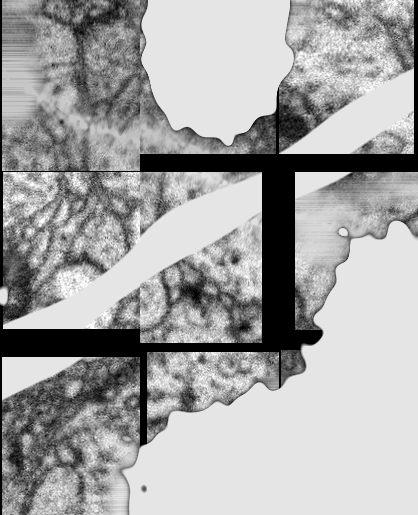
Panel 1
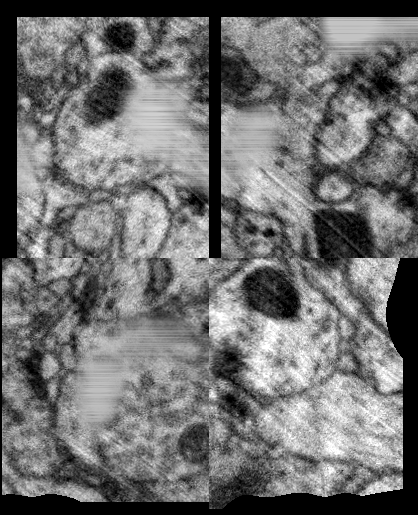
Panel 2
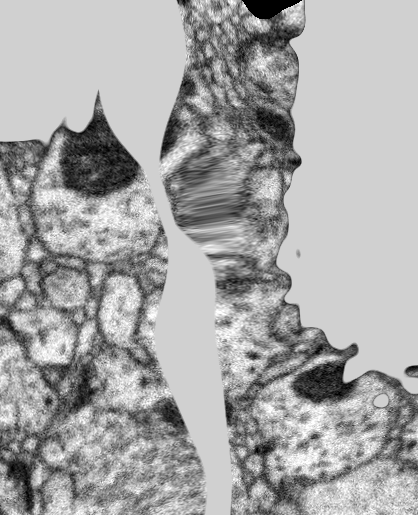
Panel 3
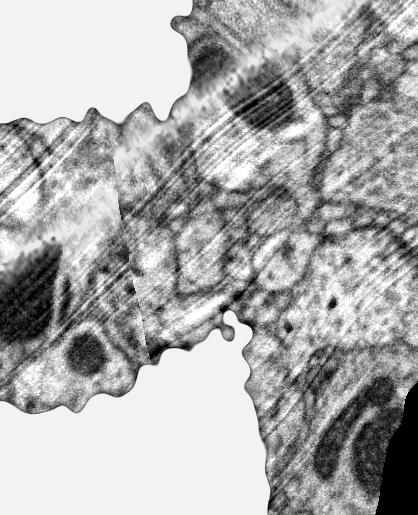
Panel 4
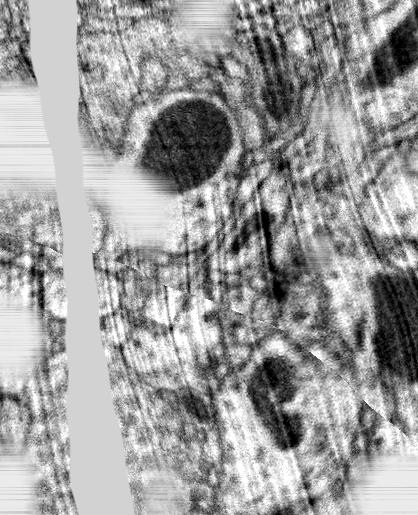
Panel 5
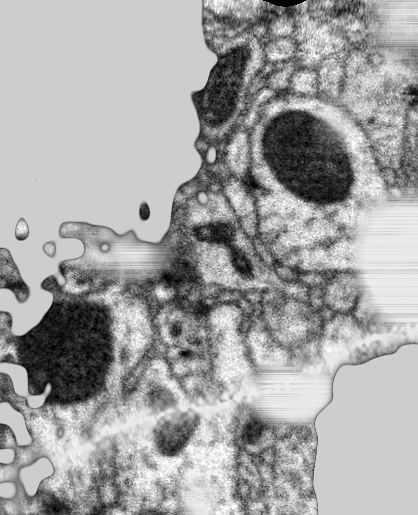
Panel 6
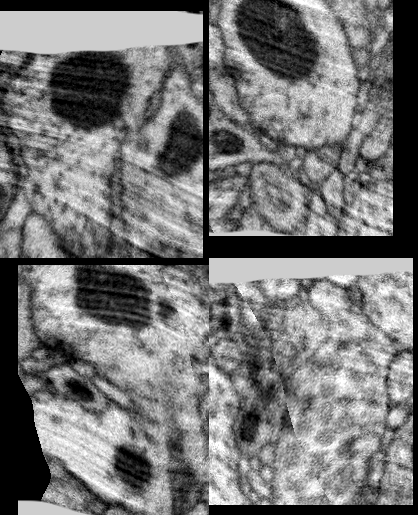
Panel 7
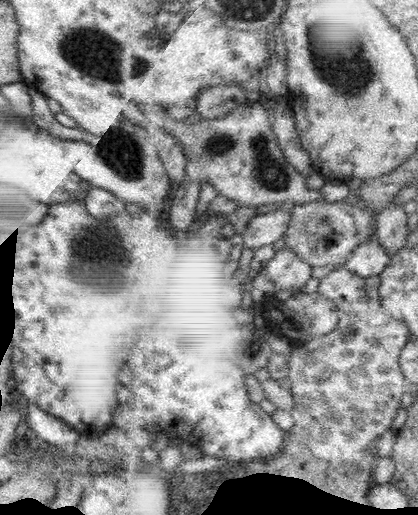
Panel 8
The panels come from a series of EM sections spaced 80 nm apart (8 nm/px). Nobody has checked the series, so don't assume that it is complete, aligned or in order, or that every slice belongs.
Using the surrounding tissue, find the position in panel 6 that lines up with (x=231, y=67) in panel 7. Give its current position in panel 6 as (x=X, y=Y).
(x=256, y=186)

